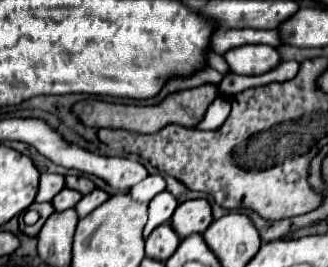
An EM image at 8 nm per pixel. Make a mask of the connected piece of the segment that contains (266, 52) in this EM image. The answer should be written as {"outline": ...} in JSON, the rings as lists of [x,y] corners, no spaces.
{"outline":[[[248,44],[224,54],[234,74],[266,74],[280,64],[280,52],[266,44]]]}

